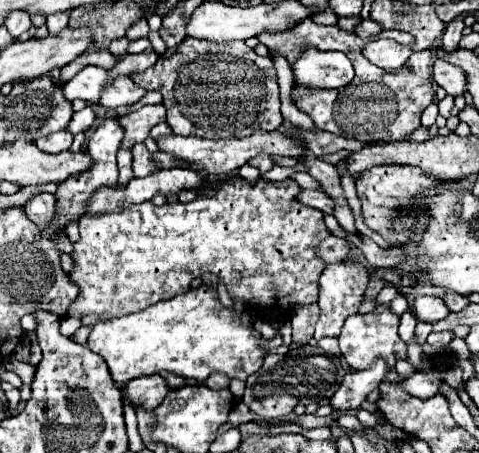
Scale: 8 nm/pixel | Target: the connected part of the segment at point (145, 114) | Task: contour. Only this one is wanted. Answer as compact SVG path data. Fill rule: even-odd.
M145 105L129 115L119 117L119 123L125 129L125 141L121 143L121 147L131 149L133 145L143 143L149 137L149 131L161 121L165 121L163 105Z

